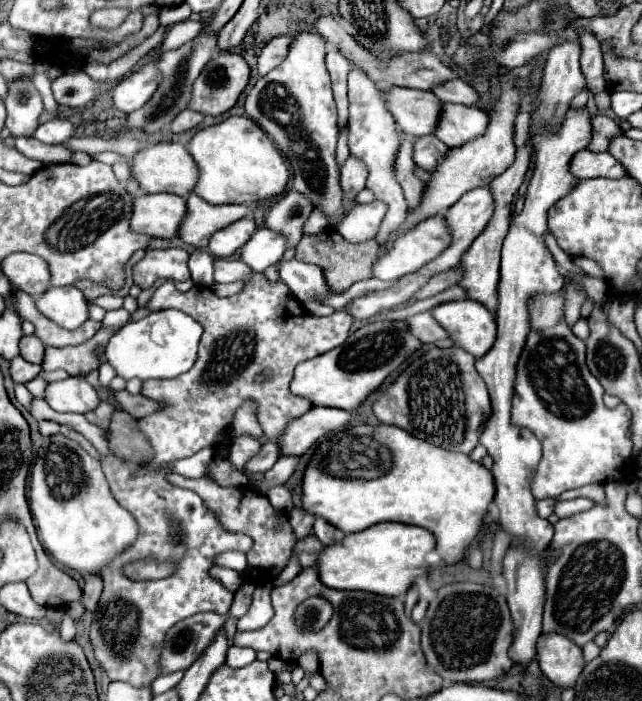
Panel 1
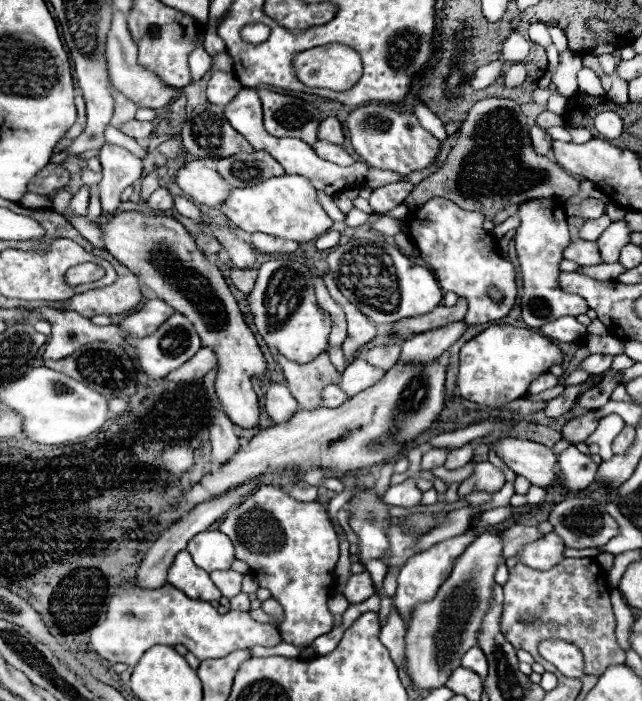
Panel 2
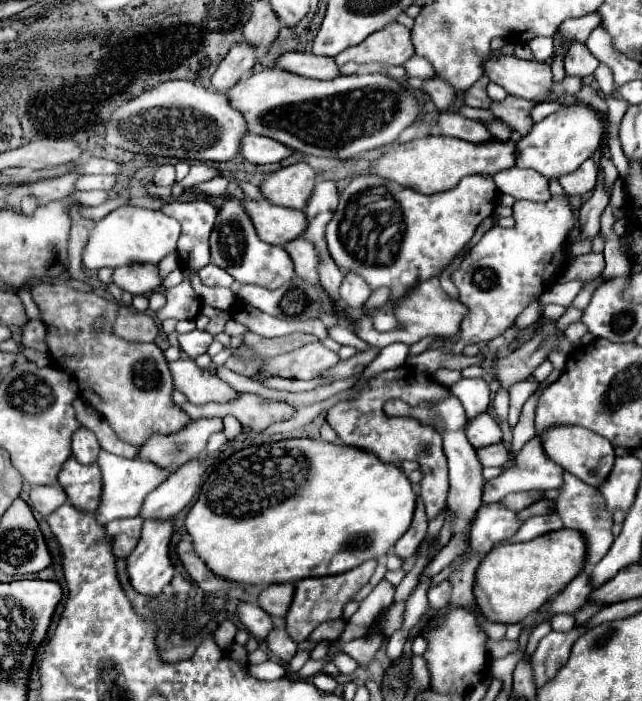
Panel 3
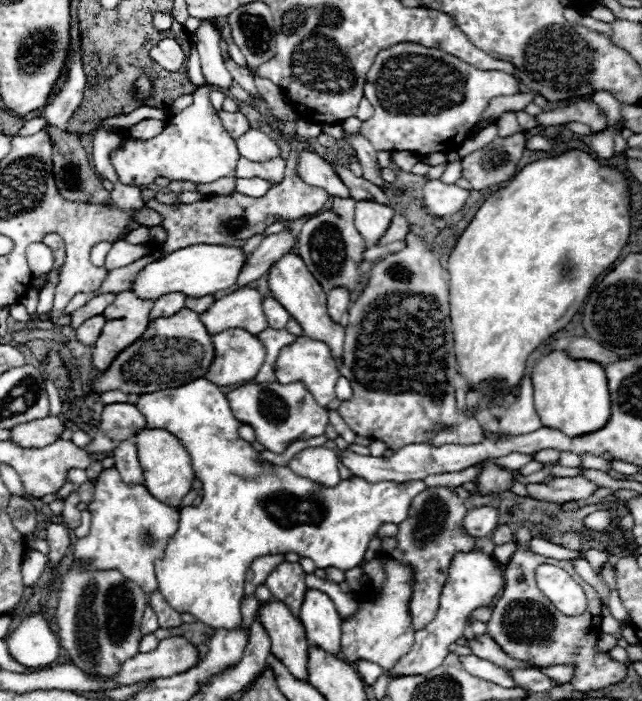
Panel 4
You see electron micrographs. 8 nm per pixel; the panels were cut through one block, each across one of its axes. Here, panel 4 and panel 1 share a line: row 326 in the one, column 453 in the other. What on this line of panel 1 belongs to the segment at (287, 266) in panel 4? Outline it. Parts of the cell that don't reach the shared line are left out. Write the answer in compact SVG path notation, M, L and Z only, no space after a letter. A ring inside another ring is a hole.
M456 300L432 310L438 324L448 330L454 346L482 358L496 340L496 320L474 300Z

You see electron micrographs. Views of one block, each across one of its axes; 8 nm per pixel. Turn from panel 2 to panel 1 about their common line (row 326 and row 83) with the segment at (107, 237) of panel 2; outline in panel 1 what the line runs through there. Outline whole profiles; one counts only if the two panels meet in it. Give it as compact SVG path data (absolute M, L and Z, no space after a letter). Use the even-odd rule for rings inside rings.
M220 52L206 68L204 72L198 76L198 80L194 82L194 90L192 90L192 100L190 106L192 110L200 112L200 114L210 114L210 116L220 116L224 112L228 112L240 98L240 94L244 92L244 88L250 82L250 66L246 64L246 60L238 54L232 52Z

